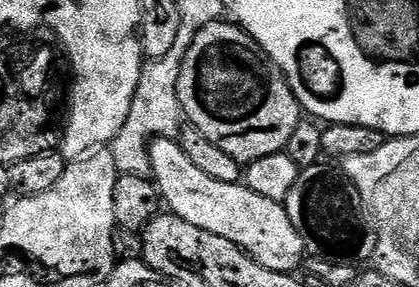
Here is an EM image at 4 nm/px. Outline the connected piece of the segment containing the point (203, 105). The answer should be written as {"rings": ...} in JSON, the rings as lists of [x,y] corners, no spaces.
{"rings":[[[215,20],[194,38],[190,50],[186,50],[186,58],[178,74],[178,98],[180,111],[186,117],[187,123],[193,124],[218,150],[230,154],[241,166],[253,164],[258,158],[266,158],[266,154],[278,154],[287,149],[290,134],[294,134],[294,126],[302,119],[300,103],[288,84],[284,72],[275,62],[254,42],[239,24]]]}

